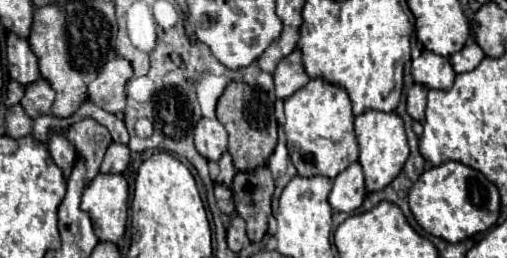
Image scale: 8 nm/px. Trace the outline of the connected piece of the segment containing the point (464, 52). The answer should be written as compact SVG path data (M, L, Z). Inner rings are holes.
M472 42L472 44L466 44L460 52L452 54L450 62L452 62L452 68L460 74L460 72L474 70L482 62L482 58L484 58L482 48L476 42Z

